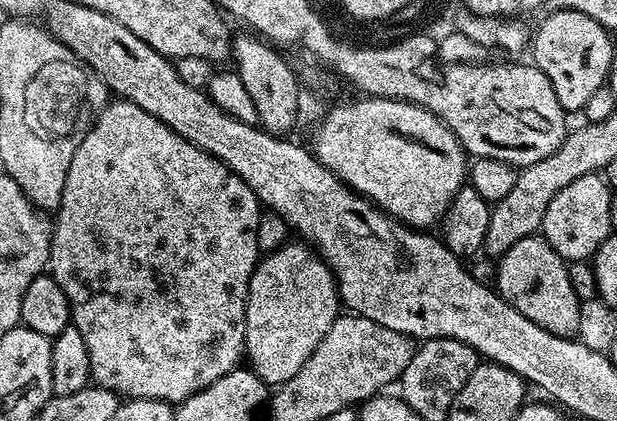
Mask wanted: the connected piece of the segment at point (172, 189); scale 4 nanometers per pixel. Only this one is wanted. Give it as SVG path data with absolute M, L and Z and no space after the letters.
M116 98L108 102L89 129L85 141L77 145L73 161L69 161L65 189L61 193L59 209L53 215L49 260L49 274L57 281L57 285L61 285L71 306L71 323L89 348L89 369L94 386L109 389L124 400L156 399L178 405L193 397L193 393L201 393L201 389L213 385L213 381L221 381L221 377L236 370L244 362L249 281L261 258L257 245L257 221L260 214L261 204L253 189L249 189L249 185L245 185L245 181L241 181L241 177L237 177L237 173L230 171L217 157L185 141L185 137L173 133L169 125L157 121L157 117L145 113L145 109L133 105L128 99Z

